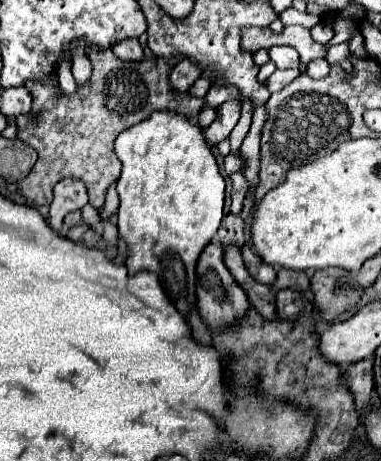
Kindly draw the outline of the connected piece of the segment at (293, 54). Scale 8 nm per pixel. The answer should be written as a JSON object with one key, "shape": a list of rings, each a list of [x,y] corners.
{"shape":[[[272,46],[268,54],[270,54],[270,60],[276,64],[276,68],[280,70],[298,68],[298,52],[292,46]]]}

